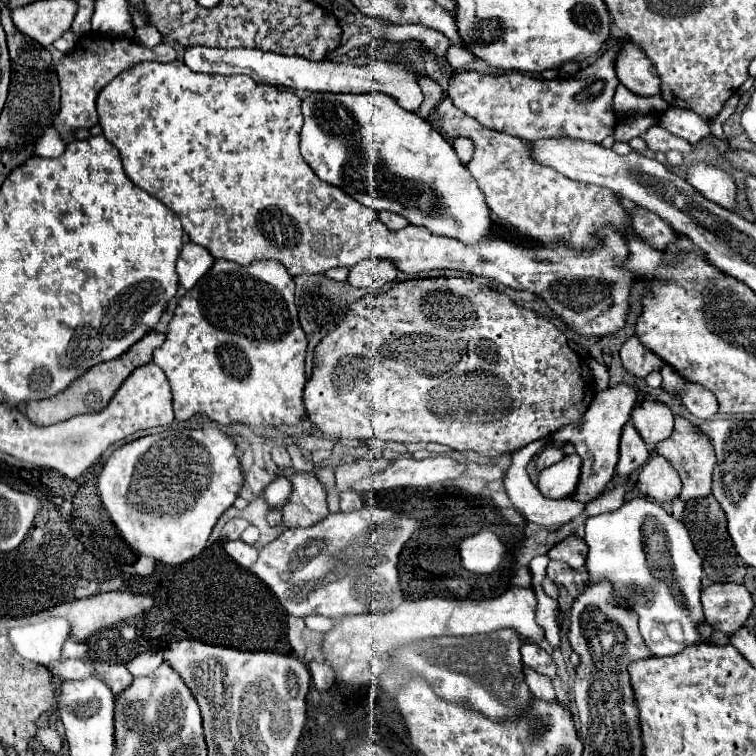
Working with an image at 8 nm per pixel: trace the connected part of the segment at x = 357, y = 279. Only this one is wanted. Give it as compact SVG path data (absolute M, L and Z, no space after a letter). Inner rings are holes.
M367 259L367 261L361 261L355 267L351 267L347 281L359 289L381 291L395 281L395 275L397 275L397 269L395 269L395 265L391 265L391 261Z

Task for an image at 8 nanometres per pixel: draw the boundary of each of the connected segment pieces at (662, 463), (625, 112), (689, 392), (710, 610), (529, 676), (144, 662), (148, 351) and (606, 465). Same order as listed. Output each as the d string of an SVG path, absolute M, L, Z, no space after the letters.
M651 455L639 473L637 487L649 499L657 503L667 503L679 497L681 479L663 455Z
M619 83L617 91L615 91L615 97L613 97L613 107L619 113L619 121L623 121L631 113L649 113L649 115L663 113L663 111L667 111L669 105L667 105L667 101L663 101L661 95L639 97Z
M669 365L661 369L661 375L663 375L663 389L673 397L681 399L681 403L689 413L693 413L699 419L713 419L717 415L717 401L713 393L707 393L707 389L683 381L683 377L679 377Z
M713 583L705 587L701 591L701 603L705 621L727 637L745 625L753 609L749 591L737 583Z
M523 665L523 675L525 675L525 683L527 687L531 689L531 693L537 697L537 699L555 699L555 689L553 689L553 683L549 677L543 677L539 675L537 671L533 671L531 667Z
M161 650L156 652L144 652L133 657L127 663L127 669L131 675L151 675L161 663L163 663L163 652Z
M149 331L139 343L135 343L129 351L125 351L121 357L117 357L115 361L103 361L103 365L93 365L87 373L83 373L81 377L77 377L77 381L73 381L65 391L47 397L47 399L39 399L39 401L29 401L25 407L25 413L31 421L39 423L39 425L51 425L51 423L59 423L65 421L69 417L81 415L81 413L93 413L93 411L101 411L111 397L115 395L115 391L121 387L121 383L127 379L127 375L133 373L135 367L145 365L153 359L153 351L155 347L163 345L165 341L165 333L157 333L157 331Z
M619 383L619 385L613 385L613 387L607 387L607 389L603 389L595 395L595 399L591 401L591 405L589 405L589 409L583 415L579 425L567 425L567 427L563 427L555 433L557 439L573 443L575 449L577 449L577 455L583 459L581 483L579 483L577 493L573 495L575 501L589 503L591 499L601 495L603 489L607 487L607 483L615 477L621 429L629 421L629 415L633 411L635 403L637 403L637 391L631 385Z

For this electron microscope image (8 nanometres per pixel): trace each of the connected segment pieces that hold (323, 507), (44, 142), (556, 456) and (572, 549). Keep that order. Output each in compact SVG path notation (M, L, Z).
M293 471L289 479L295 485L295 493L283 509L281 527L311 527L323 521L329 515L329 509L325 501L325 491L317 477L311 473Z
M53 127L47 129L47 133L43 133L43 137L35 145L35 153L41 157L59 157L63 151L65 151L65 145Z
M545 447L545 449L537 455L537 459L535 459L537 469L543 471L545 467L561 461L561 457L563 457L563 451L561 451L561 449L557 449L557 447Z
M567 537L561 543L557 543L551 551L549 551L551 559L559 559L569 563L573 569L583 571L585 569L585 559L587 559L587 543L581 537Z

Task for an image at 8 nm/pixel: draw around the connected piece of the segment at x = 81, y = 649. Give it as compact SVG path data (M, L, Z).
M69 639L61 649L61 657L63 659L85 659L87 651L89 651L89 647L85 643L75 643Z

